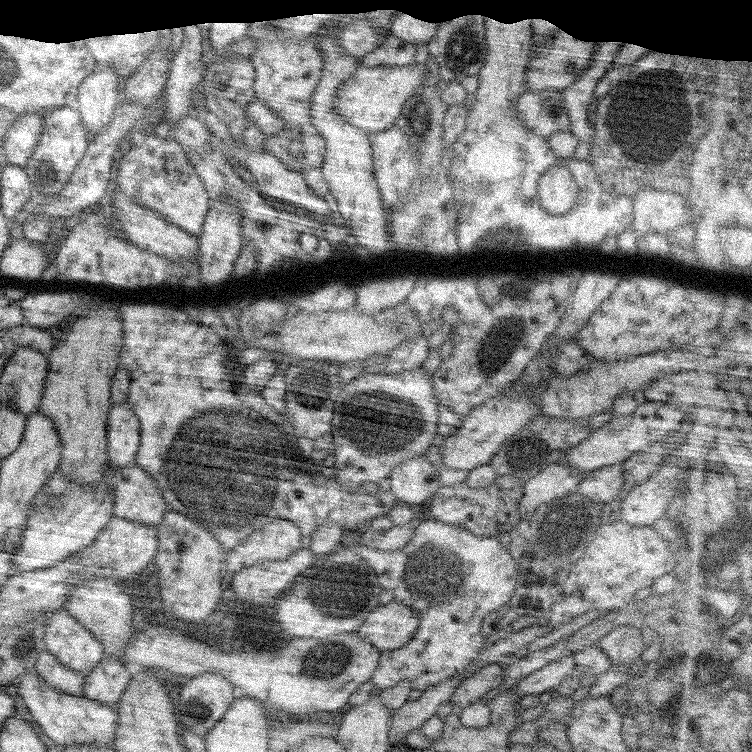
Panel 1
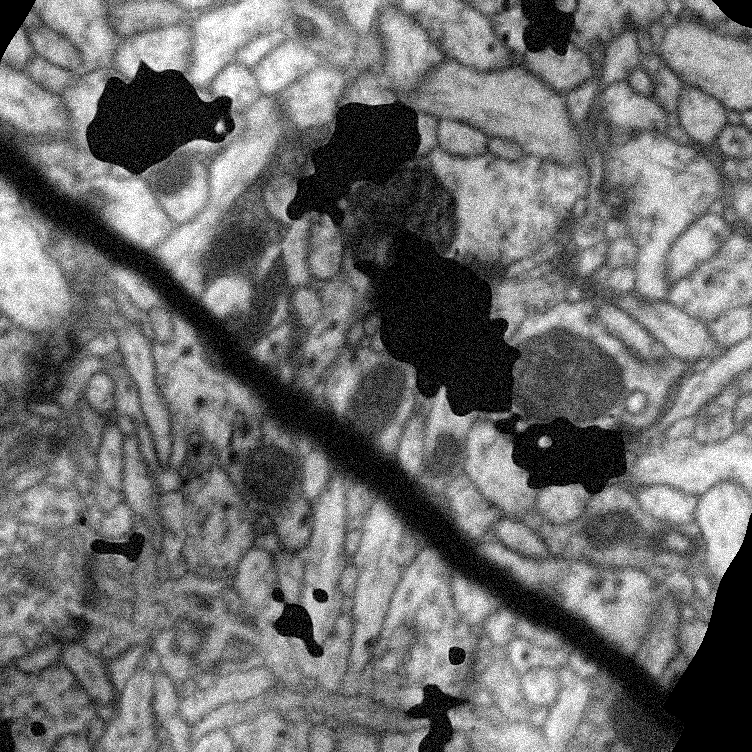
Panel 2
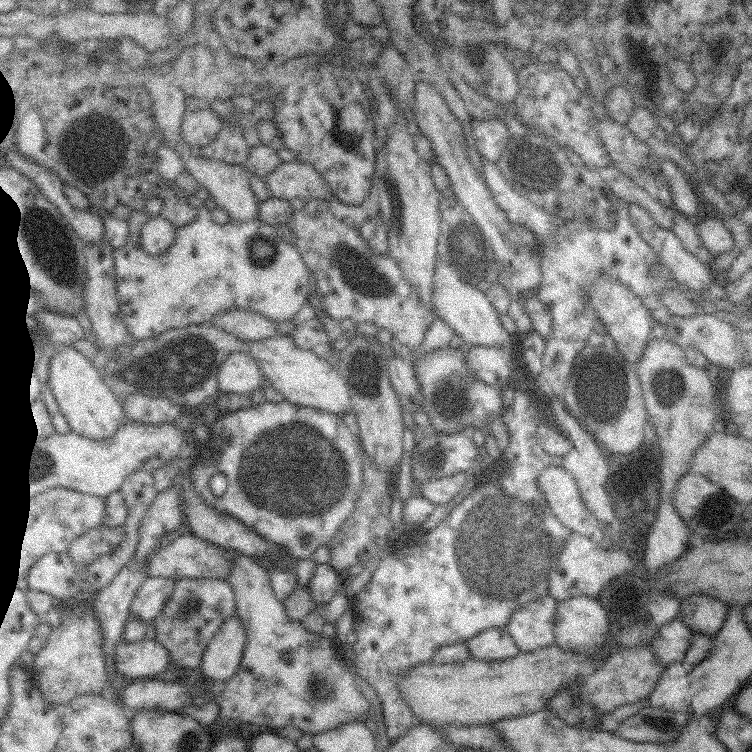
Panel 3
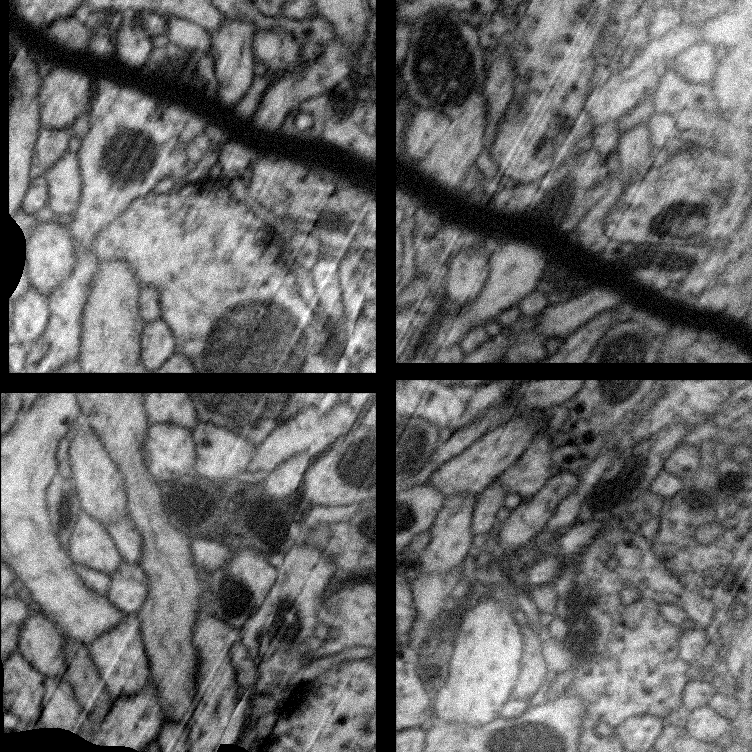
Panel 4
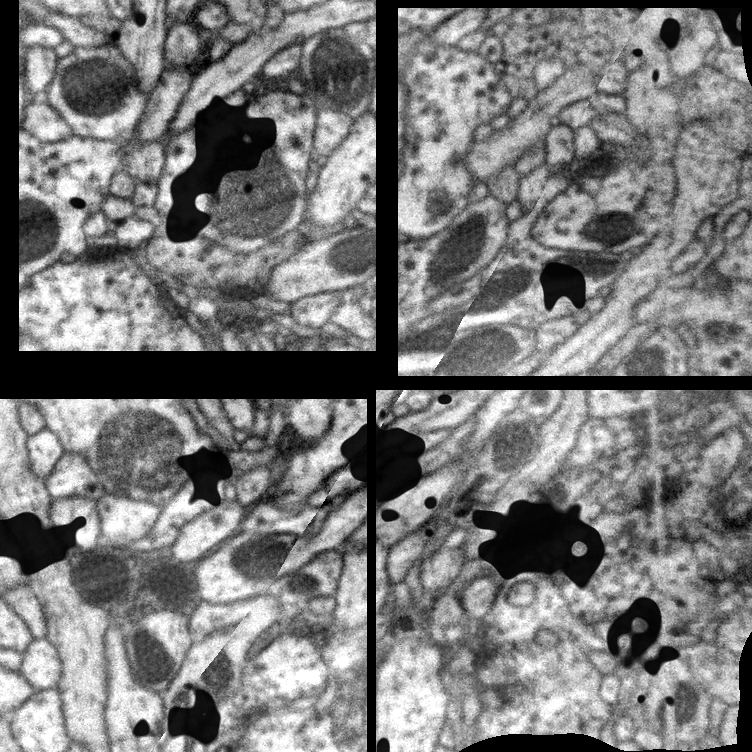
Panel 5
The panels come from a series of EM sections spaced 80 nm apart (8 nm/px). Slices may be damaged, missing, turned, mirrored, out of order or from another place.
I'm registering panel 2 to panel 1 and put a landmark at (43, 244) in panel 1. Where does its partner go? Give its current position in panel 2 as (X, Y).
(709, 137)

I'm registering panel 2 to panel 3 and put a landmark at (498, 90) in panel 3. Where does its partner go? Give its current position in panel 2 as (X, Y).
(258, 568)

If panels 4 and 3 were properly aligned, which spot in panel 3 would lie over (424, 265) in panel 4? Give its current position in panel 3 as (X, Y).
(471, 412)

